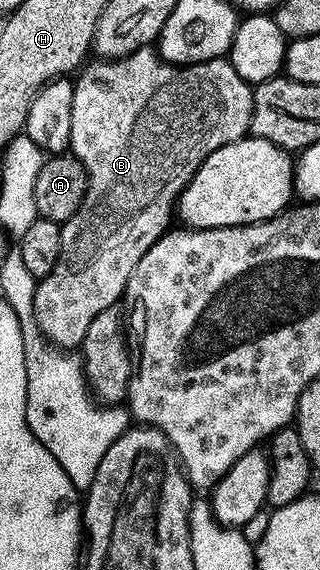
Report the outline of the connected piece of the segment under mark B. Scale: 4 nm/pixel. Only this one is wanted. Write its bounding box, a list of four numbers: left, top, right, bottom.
[32,46,254,348]

